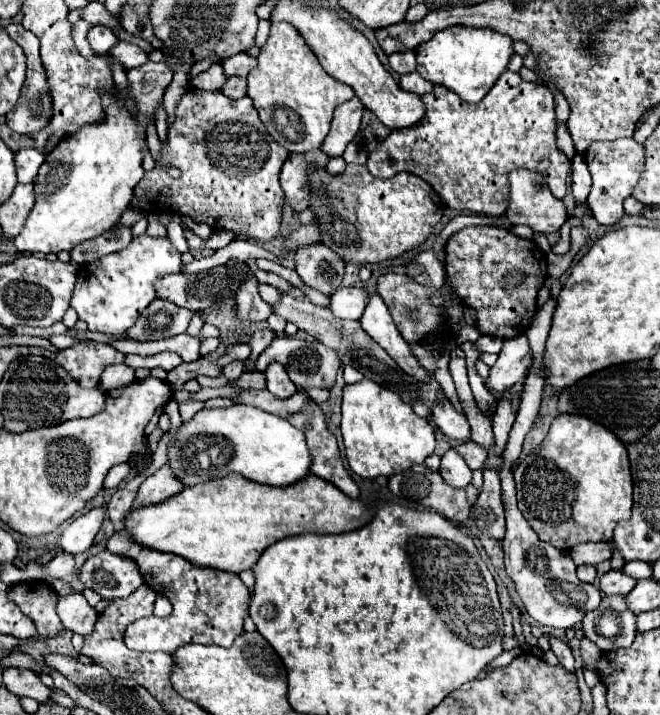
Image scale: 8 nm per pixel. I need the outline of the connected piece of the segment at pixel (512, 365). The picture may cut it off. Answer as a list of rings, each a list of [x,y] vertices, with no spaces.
[[[527,336],[507,338],[503,350],[499,352],[497,364],[489,372],[487,388],[503,392],[513,384],[523,382],[527,378],[529,366],[531,366],[531,350],[527,344]]]

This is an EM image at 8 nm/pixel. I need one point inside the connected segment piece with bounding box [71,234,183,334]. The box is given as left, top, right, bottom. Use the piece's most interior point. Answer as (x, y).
(110, 293)

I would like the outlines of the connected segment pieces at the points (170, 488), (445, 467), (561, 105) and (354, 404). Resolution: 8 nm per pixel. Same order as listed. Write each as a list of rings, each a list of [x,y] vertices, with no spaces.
[[[165,464],[163,468],[159,468],[157,472],[153,472],[151,476],[147,476],[143,480],[133,504],[141,506],[141,504],[149,504],[149,502],[161,502],[181,490],[183,490],[183,482],[173,474],[171,466]]]
[[[453,448],[441,456],[439,474],[453,488],[465,488],[471,482],[471,468],[465,464],[465,460]]]
[[[548,80],[547,84],[548,88],[552,91],[555,98],[555,114],[556,120],[558,122],[567,123],[567,120],[570,115],[570,107],[568,102],[565,100],[564,96],[561,92],[555,87],[551,80]]]
[[[361,380],[343,388],[343,418],[341,434],[349,468],[361,478],[393,476],[413,464],[423,464],[435,450],[433,426],[417,416],[409,404],[401,402],[397,394],[377,386],[373,380]]]

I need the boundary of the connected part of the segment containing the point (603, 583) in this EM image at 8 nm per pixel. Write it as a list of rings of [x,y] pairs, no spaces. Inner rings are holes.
[[[609,570],[601,580],[599,580],[599,588],[605,596],[627,596],[629,590],[633,590],[633,586],[637,584],[637,580],[629,578],[627,574],[623,574],[621,570]]]

